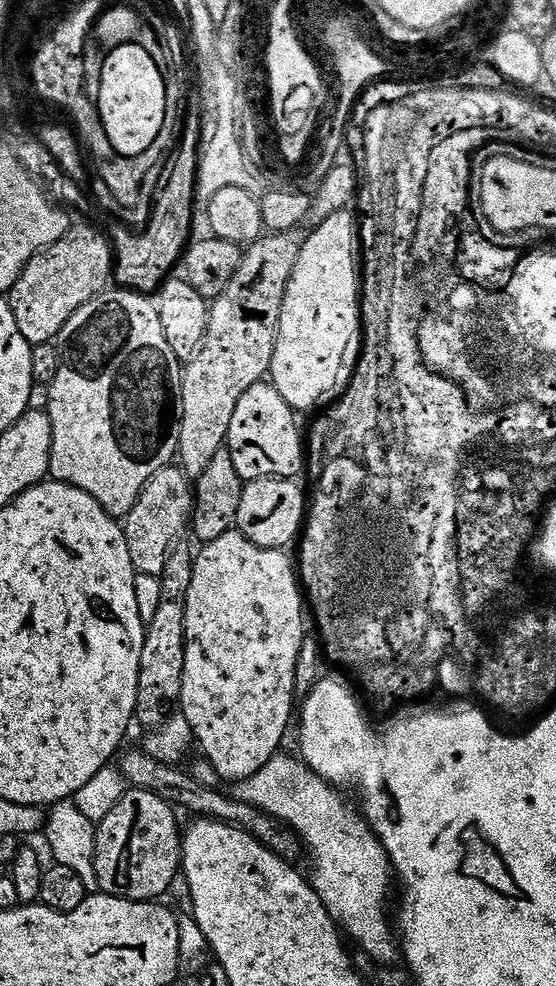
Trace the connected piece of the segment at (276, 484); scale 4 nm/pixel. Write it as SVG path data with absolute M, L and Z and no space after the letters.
M265 478L243 485L235 523L259 548L284 548L299 537L306 520L306 496L292 478Z

